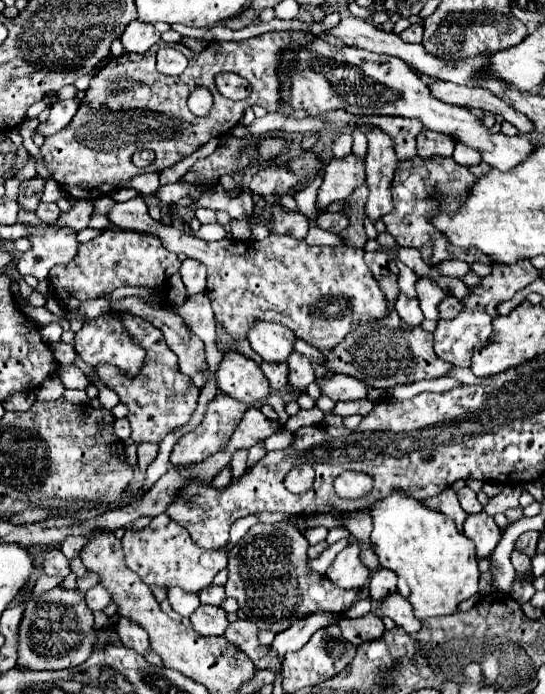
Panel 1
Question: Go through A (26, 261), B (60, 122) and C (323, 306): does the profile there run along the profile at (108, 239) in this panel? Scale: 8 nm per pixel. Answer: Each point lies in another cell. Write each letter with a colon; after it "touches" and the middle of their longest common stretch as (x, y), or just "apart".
A: touches (64, 263)
B: apart
C: touches (147, 234)

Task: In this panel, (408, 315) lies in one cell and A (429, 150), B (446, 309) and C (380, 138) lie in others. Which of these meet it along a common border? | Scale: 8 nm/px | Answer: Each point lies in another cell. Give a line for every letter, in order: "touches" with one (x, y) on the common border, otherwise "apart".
A: apart
B: apart
C: apart

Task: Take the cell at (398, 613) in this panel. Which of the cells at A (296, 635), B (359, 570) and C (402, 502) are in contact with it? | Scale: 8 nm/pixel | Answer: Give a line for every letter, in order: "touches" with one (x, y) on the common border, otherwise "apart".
A: apart
B: apart
C: touches (411, 606)

